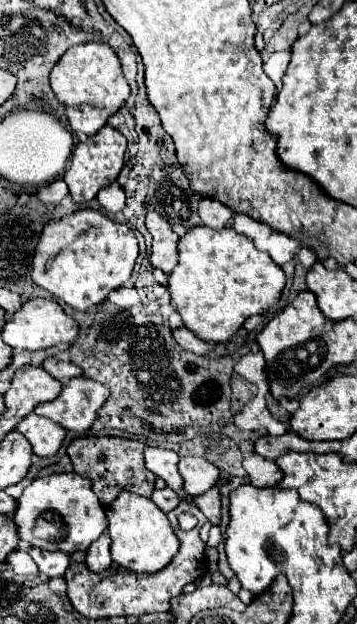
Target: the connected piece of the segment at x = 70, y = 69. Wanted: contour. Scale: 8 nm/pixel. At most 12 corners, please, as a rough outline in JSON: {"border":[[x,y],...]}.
{"border":[[104,43],[68,49],[50,85],[88,137],[130,95]]}

